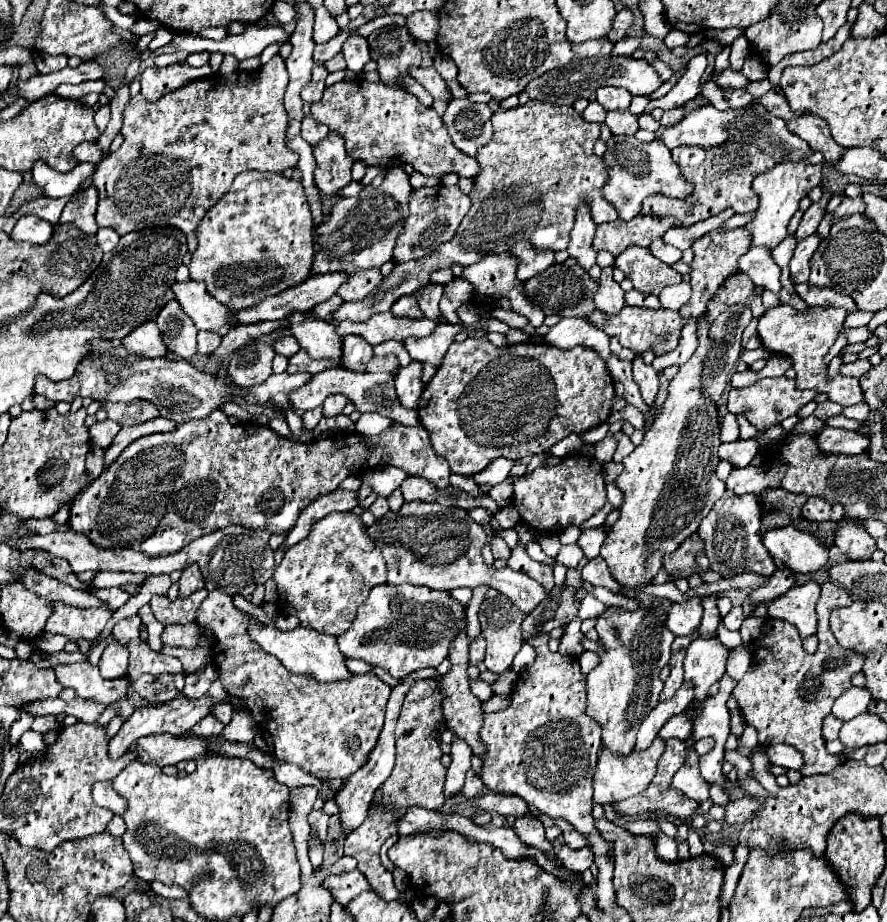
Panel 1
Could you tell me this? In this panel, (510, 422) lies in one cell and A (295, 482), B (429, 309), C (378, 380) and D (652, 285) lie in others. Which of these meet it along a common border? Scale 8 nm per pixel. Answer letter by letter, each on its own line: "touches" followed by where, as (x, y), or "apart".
A: touches (433, 447)
B: apart
C: touches (418, 415)
D: apart

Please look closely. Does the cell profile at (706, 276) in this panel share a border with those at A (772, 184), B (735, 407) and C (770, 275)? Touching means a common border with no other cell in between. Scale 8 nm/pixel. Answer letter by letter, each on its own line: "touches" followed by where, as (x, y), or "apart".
A: touches (750, 235)
B: apart
C: touches (741, 256)

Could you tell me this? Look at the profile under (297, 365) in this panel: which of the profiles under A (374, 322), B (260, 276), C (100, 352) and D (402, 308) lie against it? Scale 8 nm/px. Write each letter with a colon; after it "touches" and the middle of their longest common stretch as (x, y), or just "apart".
A: apart
B: apart
C: touches (300, 372)
D: apart

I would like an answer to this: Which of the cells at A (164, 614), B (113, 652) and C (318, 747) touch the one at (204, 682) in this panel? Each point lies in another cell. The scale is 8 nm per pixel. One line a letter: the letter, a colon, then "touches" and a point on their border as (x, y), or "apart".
A: apart
B: apart
C: touches (218, 668)

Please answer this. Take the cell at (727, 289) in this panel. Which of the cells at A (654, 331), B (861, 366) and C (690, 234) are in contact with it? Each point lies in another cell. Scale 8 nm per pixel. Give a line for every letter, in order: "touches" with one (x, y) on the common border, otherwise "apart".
A: apart
B: apart
C: apart

